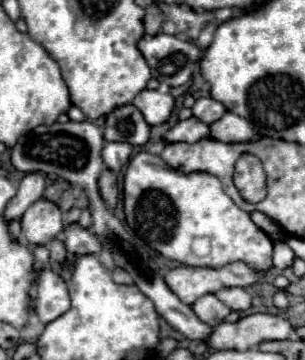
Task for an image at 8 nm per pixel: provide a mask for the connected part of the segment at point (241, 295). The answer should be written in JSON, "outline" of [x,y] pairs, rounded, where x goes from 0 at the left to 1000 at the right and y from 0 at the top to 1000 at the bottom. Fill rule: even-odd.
{"outline":[[[734,800],[708,817],[715,833],[728,833],[748,856],[774,861],[774,867],[793,867],[793,861],[813,861],[820,856],[820,817],[800,806],[800,800]]]}

